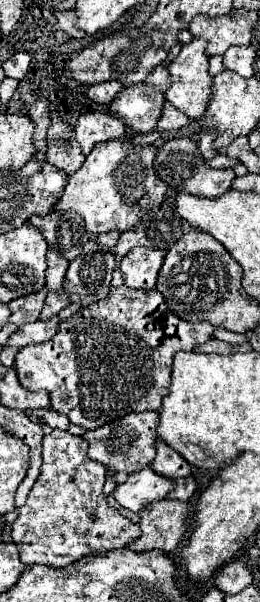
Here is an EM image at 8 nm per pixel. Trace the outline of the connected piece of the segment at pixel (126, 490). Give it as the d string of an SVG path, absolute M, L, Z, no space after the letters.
M147 466L139 472L131 474L125 484L119 484L115 488L113 496L115 496L117 504L139 514L139 510L143 510L143 506L163 500L173 488L175 488L175 482L171 478L163 478L161 474L155 474Z

